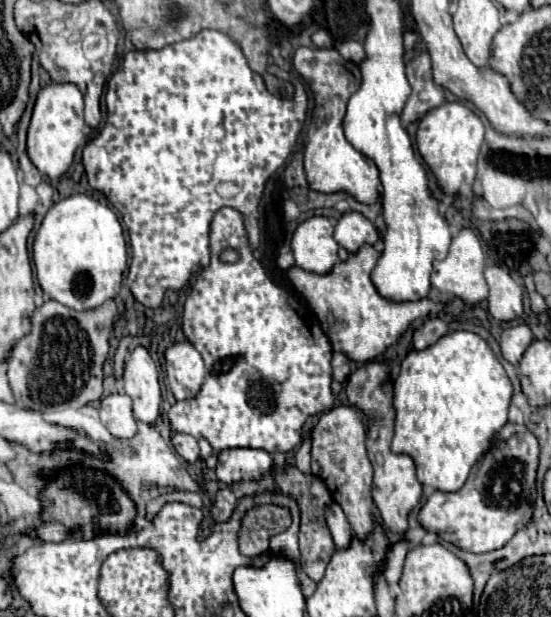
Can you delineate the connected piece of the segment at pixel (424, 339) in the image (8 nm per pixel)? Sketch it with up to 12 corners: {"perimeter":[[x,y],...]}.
{"perimeter":[[439,318],[425,320],[415,330],[417,350],[435,344],[447,324]]}

